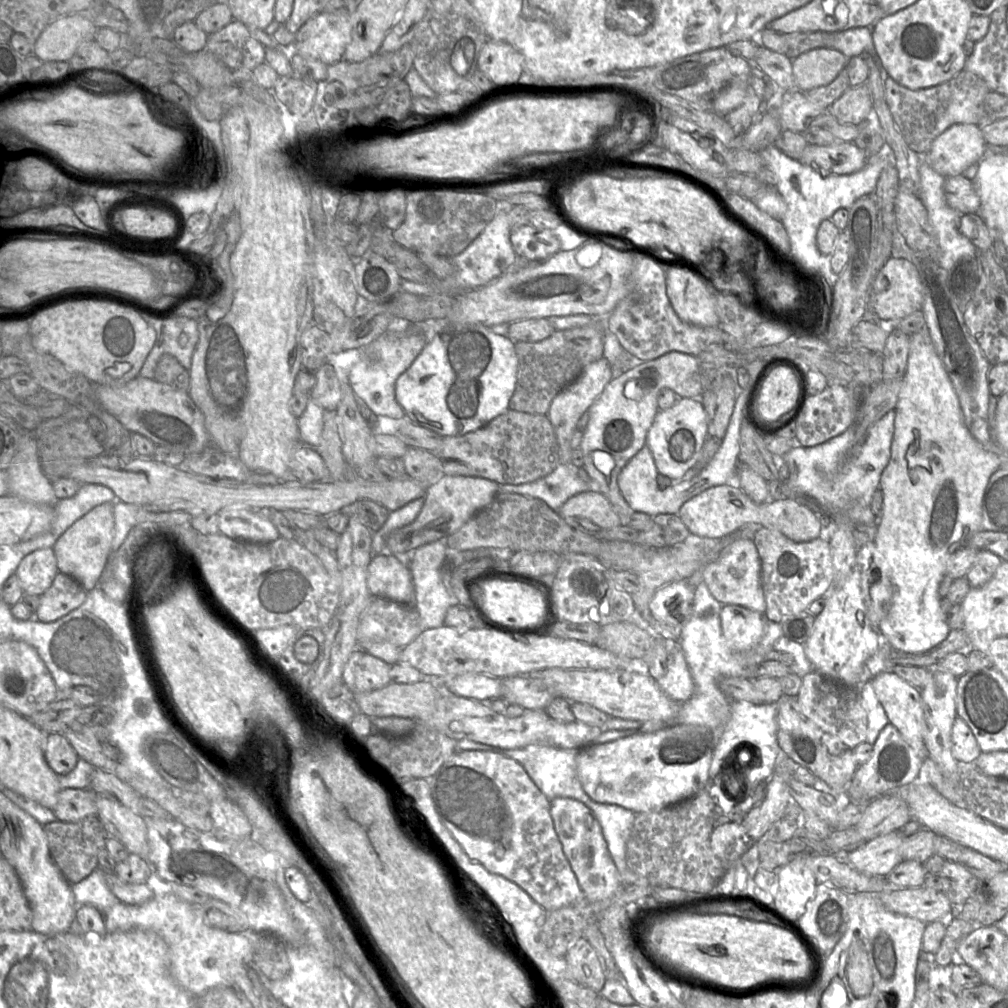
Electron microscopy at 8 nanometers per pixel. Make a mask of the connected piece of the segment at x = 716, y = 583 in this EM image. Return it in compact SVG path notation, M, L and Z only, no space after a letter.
M737 539L727 545L717 558L701 569L702 581L714 598L723 605L732 604L765 616L766 601L761 585L761 560L753 539Z

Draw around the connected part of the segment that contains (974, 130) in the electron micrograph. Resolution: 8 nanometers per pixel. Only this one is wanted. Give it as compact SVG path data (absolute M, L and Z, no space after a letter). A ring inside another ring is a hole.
M955 124L940 134L928 153L921 156L937 173L947 177L962 175L986 154L988 145L976 124Z

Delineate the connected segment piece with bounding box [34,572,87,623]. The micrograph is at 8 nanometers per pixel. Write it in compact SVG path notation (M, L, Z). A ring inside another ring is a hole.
M58 572L51 587L40 596L34 618L54 622L81 606L87 597L84 587L71 576Z

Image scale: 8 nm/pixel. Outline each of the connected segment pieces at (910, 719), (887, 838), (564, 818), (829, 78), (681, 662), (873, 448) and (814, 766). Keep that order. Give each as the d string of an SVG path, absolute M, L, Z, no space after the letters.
M882 672L876 675L871 682L874 692L887 714L889 723L893 724L893 726L897 728L903 739L924 760L928 757L924 741L927 733L927 725L920 692L921 690L910 683L907 683L893 672Z
M893 831L866 841L849 852L847 862L863 874L885 878L901 861L905 861L900 855L905 838L899 831Z
M566 797L552 799L550 813L563 852L577 878L584 898L591 903L608 903L619 887L619 874L609 853L599 821L584 803Z
M831 48L809 50L792 60L796 89L806 93L830 84L847 66L848 59Z
M677 641L669 643L667 672L657 683L669 698L679 703L687 701L694 693L694 681Z
M890 410L869 429L861 444L855 444L855 423L842 434L816 446L797 446L783 457L789 468L789 479L782 484L785 498L807 496L831 516L851 507L853 504L869 506L875 491L879 488L883 470L891 457L894 435L895 410Z
M782 696L777 714L777 738L782 754L789 757L798 766L809 769L820 782L832 792L844 796L859 764L853 750L842 743L837 737L824 732L801 711L796 696Z

